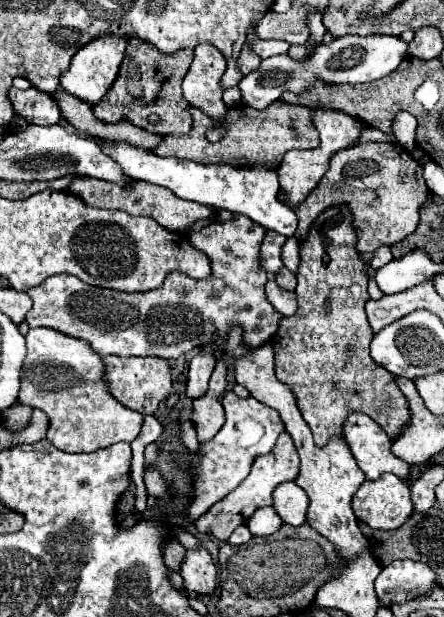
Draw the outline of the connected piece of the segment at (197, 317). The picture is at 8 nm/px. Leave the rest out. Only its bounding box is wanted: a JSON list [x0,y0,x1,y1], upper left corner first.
[27,217,281,361]

